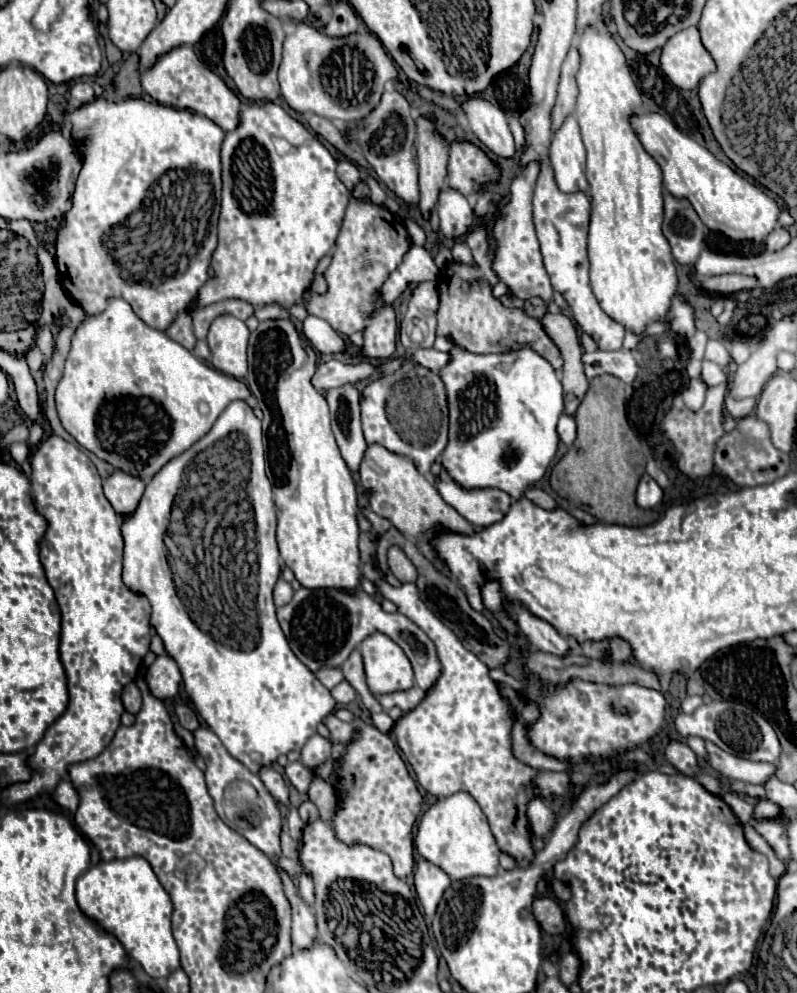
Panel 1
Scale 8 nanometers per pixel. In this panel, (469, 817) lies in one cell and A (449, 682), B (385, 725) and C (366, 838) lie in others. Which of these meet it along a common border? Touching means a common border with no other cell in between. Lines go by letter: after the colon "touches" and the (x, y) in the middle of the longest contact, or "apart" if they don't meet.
A: touches (481, 811)
B: apart
C: touches (413, 840)

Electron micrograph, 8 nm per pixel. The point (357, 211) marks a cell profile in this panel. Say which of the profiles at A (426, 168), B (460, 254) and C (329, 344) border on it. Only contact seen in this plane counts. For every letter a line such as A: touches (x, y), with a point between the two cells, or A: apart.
A: apart
B: apart
C: touches (328, 323)

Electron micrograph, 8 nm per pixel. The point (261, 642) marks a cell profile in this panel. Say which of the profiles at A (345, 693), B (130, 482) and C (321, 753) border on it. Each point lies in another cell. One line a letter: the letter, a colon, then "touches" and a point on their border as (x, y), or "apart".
A: touches (333, 698)
B: touches (137, 504)
C: touches (306, 741)

